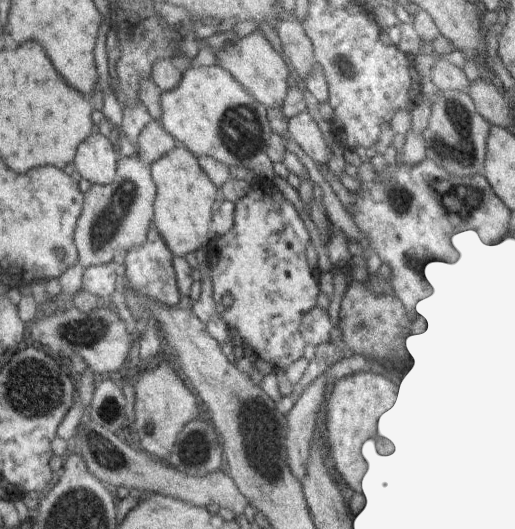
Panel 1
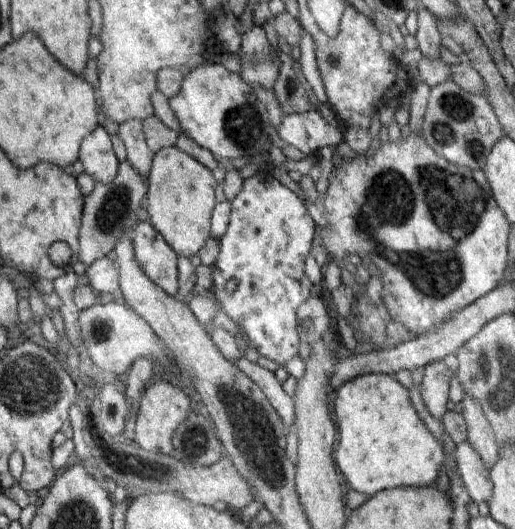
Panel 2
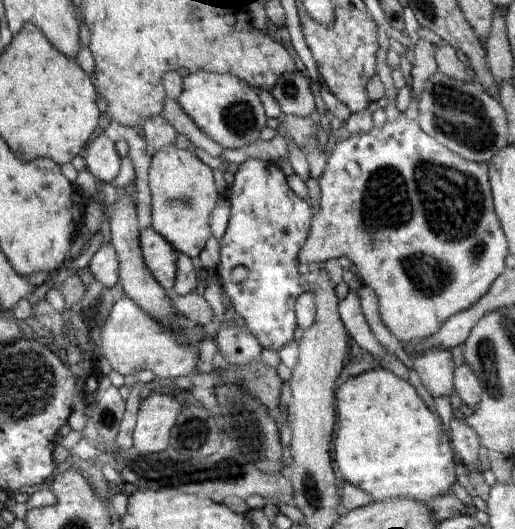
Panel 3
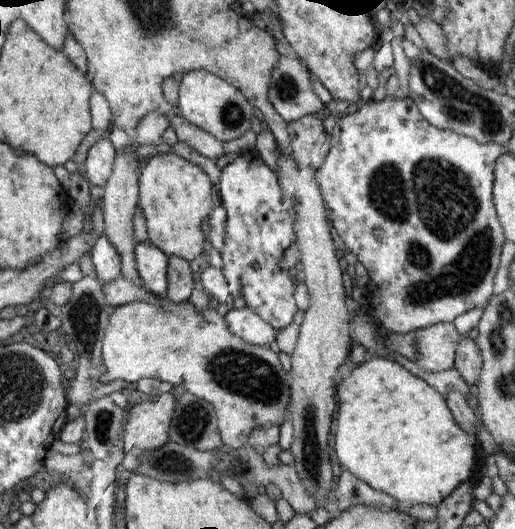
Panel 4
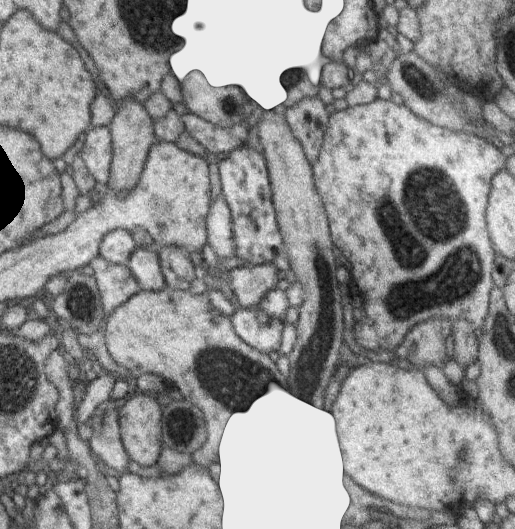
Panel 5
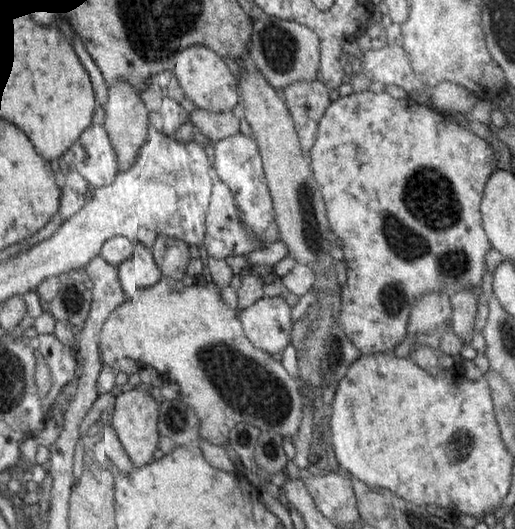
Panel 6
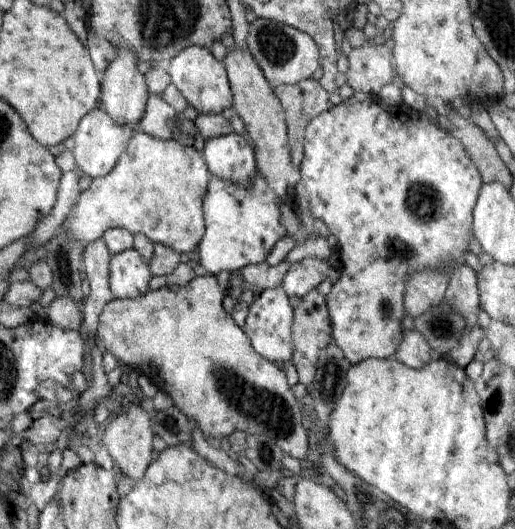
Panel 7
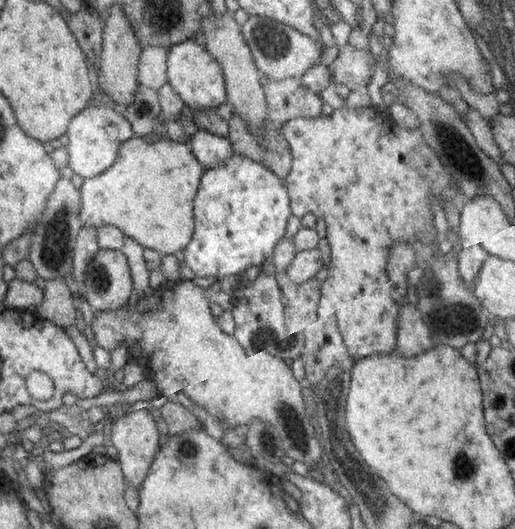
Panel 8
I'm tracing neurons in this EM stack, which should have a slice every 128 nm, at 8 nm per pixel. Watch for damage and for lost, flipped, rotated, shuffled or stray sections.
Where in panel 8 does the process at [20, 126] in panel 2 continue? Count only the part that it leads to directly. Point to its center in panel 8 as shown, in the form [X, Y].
[35, 62]

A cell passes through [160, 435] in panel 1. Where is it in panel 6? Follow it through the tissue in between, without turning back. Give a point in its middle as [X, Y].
[135, 419]

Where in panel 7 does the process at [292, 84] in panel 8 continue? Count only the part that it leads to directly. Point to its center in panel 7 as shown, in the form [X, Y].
[303, 102]

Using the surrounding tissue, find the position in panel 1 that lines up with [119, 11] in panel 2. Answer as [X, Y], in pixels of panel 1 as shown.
[119, 11]

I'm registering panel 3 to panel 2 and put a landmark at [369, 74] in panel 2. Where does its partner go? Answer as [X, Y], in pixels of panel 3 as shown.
[369, 74]

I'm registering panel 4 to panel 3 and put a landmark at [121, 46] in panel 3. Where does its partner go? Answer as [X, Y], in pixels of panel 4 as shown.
[118, 51]

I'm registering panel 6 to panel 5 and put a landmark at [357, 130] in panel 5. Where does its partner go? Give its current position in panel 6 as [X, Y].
[358, 124]

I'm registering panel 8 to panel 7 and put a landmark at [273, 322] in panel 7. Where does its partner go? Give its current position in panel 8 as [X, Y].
[264, 326]

